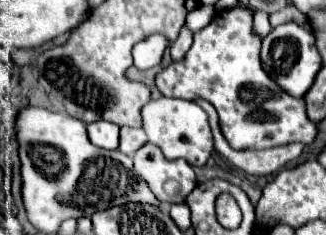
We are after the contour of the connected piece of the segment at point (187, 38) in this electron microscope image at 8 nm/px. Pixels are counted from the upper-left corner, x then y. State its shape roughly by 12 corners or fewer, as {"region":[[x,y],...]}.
{"region":[[181,29],[179,37],[171,42],[172,59],[181,59],[193,41],[189,29]]}

